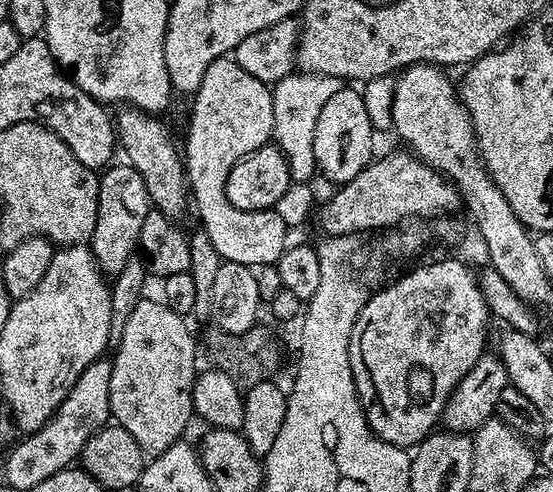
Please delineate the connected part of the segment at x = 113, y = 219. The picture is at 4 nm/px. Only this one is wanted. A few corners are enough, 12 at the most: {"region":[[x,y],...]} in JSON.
{"region":[[111,165],[88,241],[103,276],[139,250],[152,209],[144,177]]}

